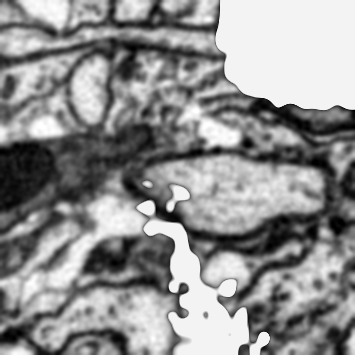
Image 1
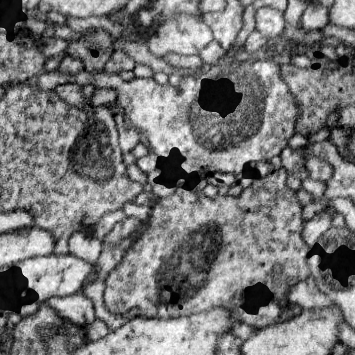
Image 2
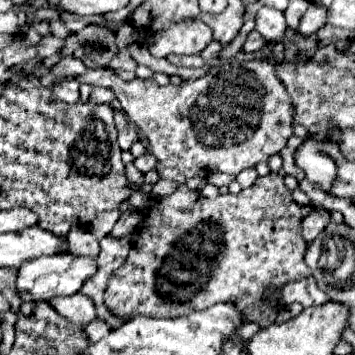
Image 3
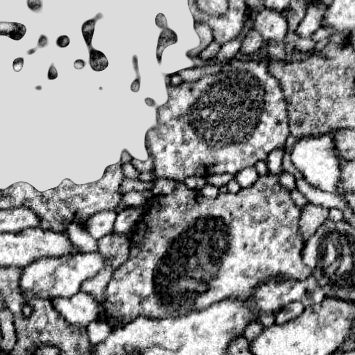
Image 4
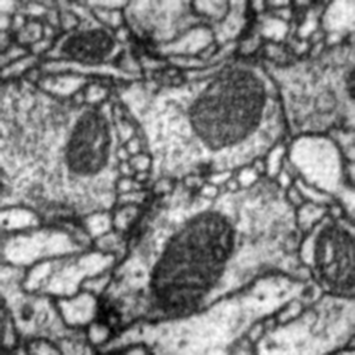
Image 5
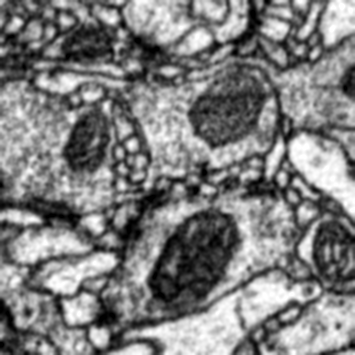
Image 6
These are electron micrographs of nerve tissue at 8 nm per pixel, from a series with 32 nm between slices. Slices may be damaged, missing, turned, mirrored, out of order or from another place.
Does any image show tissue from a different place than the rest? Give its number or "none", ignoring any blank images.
1

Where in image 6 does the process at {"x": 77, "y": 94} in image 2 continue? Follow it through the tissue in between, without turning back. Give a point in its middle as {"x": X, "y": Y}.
{"x": 63, "y": 83}

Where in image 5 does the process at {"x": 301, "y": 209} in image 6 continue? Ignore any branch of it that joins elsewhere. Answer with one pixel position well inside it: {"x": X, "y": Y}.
{"x": 308, "y": 213}

